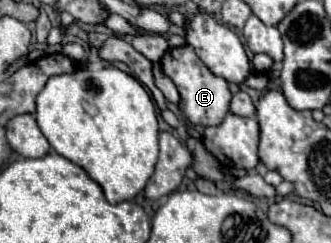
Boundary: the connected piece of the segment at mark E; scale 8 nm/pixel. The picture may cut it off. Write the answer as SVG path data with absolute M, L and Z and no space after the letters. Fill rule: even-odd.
M189 44L179 46L179 48L169 48L161 58L161 70L163 70L163 74L167 74L175 82L175 86L181 94L181 100L183 100L179 108L183 110L185 118L191 124L219 126L223 122L223 118L229 112L229 102L231 102L229 84L223 78L213 76L207 70L207 66L197 58L195 50Z

